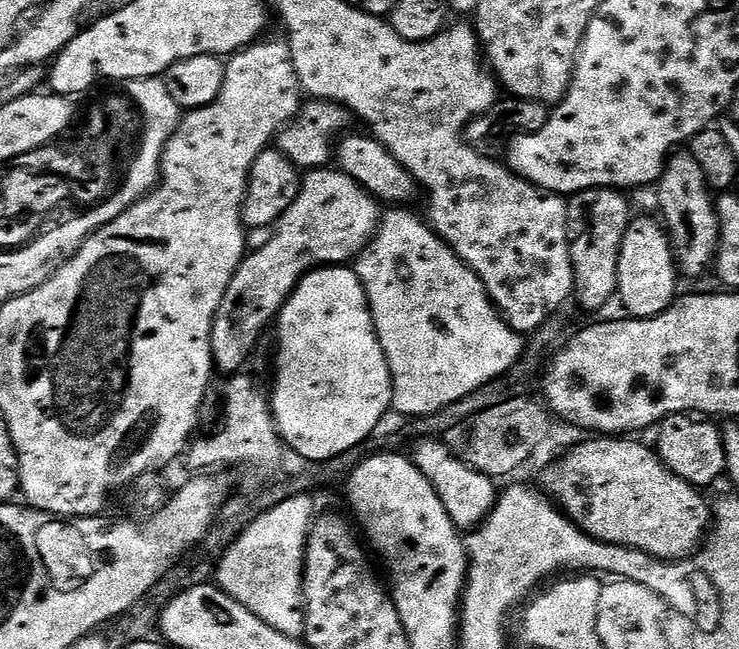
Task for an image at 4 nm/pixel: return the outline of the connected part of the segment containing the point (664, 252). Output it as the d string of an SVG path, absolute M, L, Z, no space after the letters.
M644 216L633 219L626 230L626 238L622 238L622 250L618 258L618 300L624 303L624 308L629 317L637 320L651 320L653 316L662 314L677 299L676 276L678 277L678 265L674 255L672 241L668 239L668 233L659 219L651 220Z

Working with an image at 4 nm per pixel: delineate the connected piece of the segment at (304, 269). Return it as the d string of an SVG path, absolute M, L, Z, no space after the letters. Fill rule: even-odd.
M332 166L305 171L300 193L278 221L270 242L245 255L222 298L222 306L212 327L215 371L243 373L244 363L251 358L260 335L267 330L268 323L270 328L279 317L301 278L313 268L344 266L355 261L375 236L381 215L381 201L346 173Z

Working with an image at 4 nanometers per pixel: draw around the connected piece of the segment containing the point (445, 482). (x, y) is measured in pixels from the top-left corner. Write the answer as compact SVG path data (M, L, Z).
M420 438L415 441L416 449L410 452L413 464L422 470L422 474L434 486L438 498L446 506L456 527L461 530L475 530L487 520L492 513L492 508L498 499L497 481L491 476L474 470L466 462L462 462L459 456L448 447L440 438Z

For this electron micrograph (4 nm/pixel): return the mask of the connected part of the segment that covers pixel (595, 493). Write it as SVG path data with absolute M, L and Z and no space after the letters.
M612 434L588 439L592 440L574 445L561 460L554 461L544 472L543 491L559 505L569 520L601 544L633 548L635 552L644 552L647 556L669 562L687 560L705 543L714 512L708 509L704 501L705 493L701 489L678 478L678 474L670 471L649 445L648 449L636 441L639 439L617 438Z

